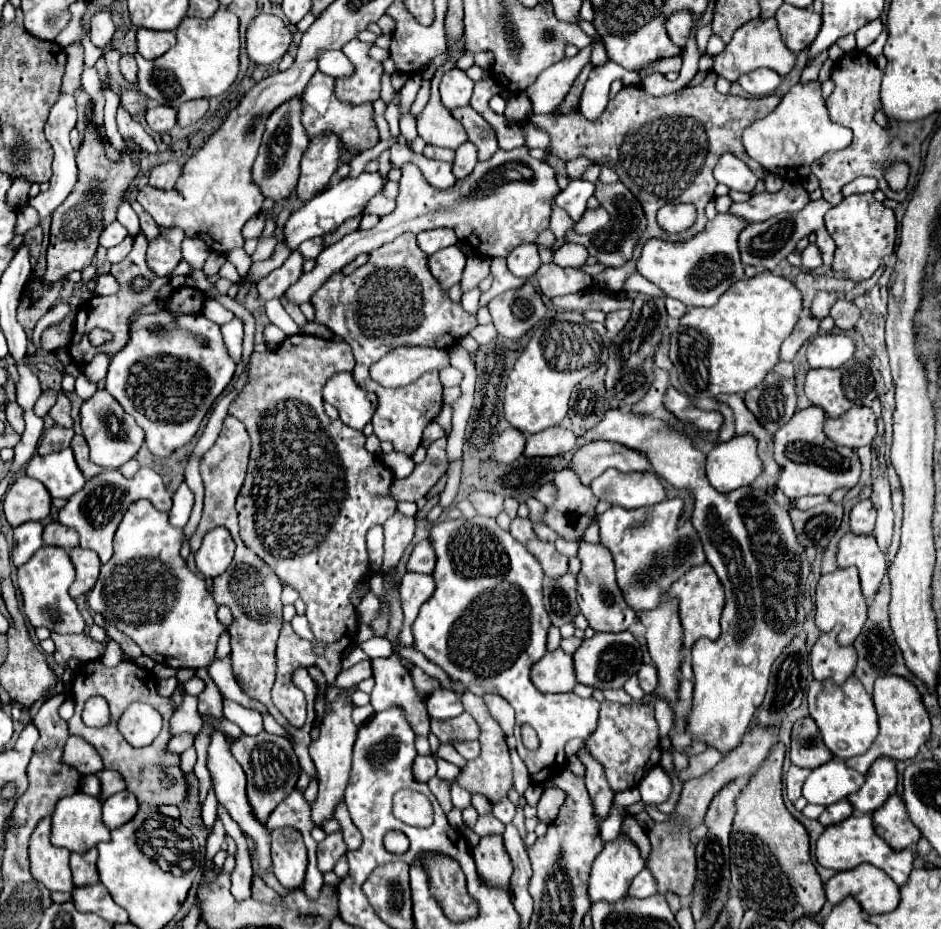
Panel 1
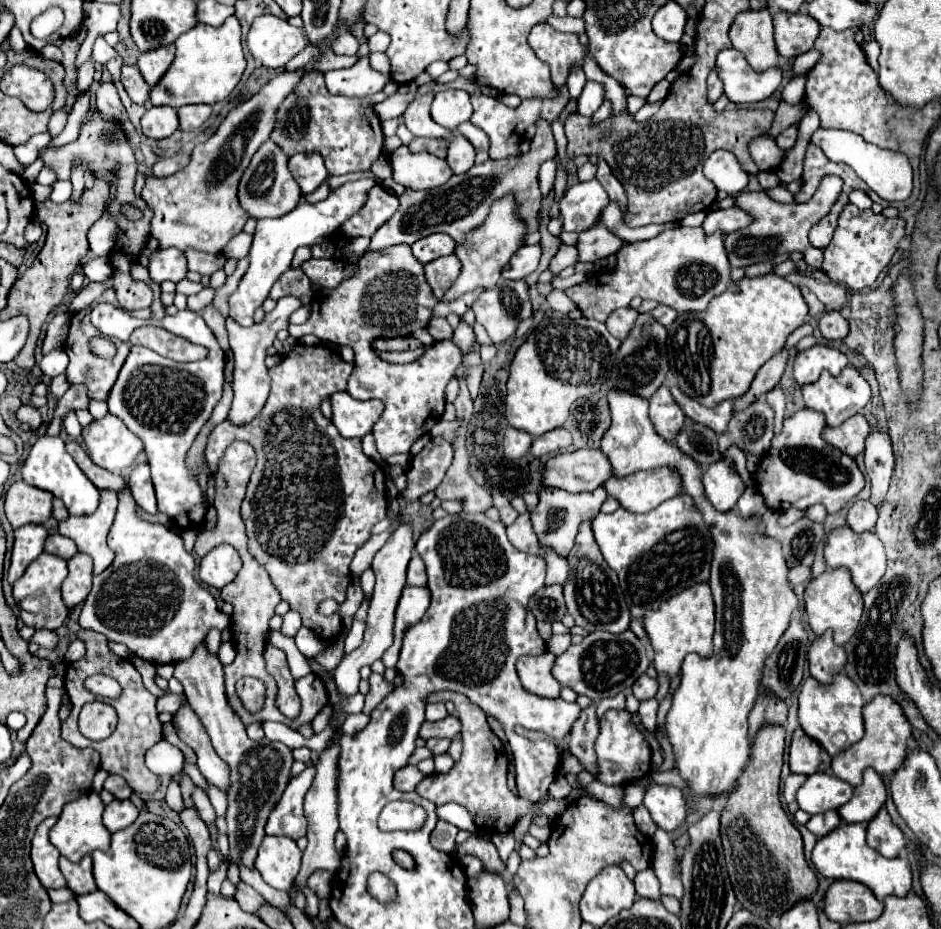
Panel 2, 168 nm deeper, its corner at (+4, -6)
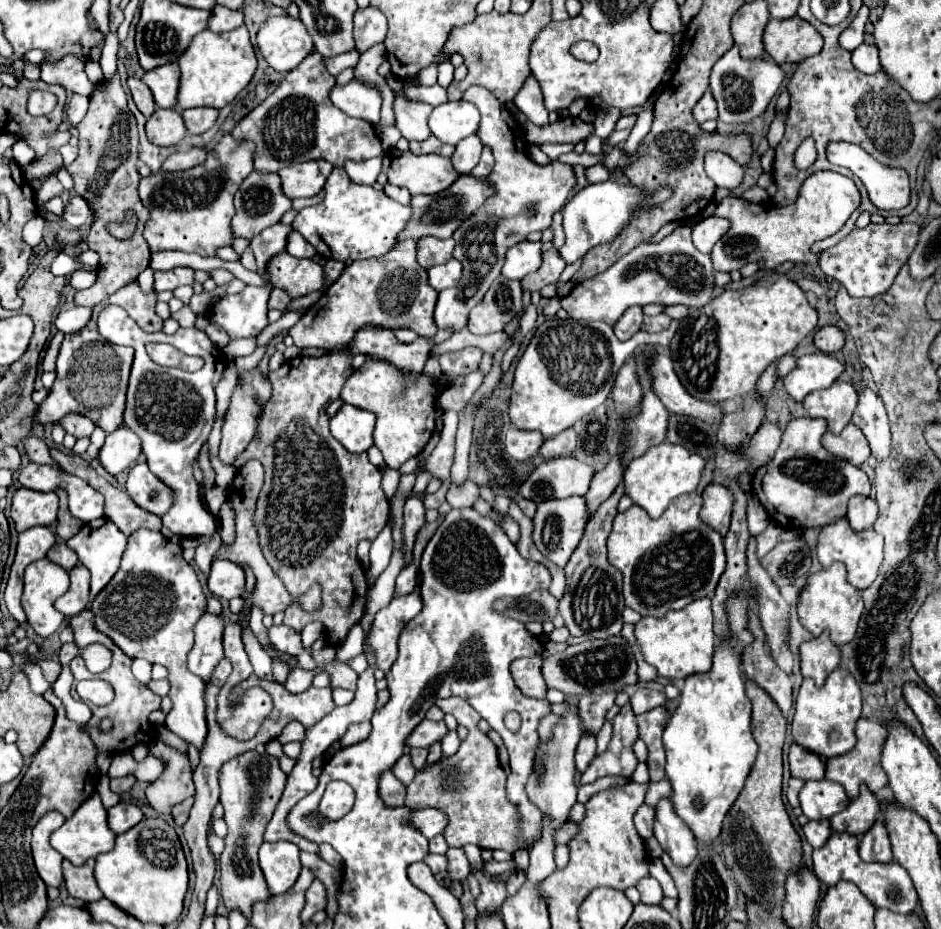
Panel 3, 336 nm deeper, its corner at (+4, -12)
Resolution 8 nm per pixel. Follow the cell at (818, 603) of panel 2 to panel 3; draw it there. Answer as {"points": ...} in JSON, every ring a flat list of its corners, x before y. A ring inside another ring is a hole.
{"points":[[835,562,831,568,815,572,807,578,805,588,797,598,797,616,803,628,807,628,813,636,819,636,823,630,831,632,831,640,841,646,855,636,857,622,863,614,863,598,861,592,849,584,847,570,843,564]]}

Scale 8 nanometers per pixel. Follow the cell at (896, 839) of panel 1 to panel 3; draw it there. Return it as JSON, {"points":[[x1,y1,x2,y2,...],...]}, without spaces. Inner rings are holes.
{"points":[[877,820,871,826,871,830,861,836,859,856,865,862,891,862,893,860,891,842,889,842,889,836,887,836,883,820]]}

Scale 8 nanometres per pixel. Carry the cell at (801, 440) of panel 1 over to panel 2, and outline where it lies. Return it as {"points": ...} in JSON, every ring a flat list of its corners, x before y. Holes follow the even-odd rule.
{"points":[[809,408,785,418,783,430,771,440,771,450,763,456,759,474,755,476,757,490,763,494,771,510,799,508,807,510,813,504,823,504,829,514,839,512,863,490,865,480,857,462,833,448,821,438,825,418]]}

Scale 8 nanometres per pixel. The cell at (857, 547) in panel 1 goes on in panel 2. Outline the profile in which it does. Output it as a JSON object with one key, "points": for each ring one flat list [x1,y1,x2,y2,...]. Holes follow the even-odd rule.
{"points":[[847,526,835,528,829,534,827,544,825,544,825,560,827,560,829,568,839,568,839,566,849,568,853,574,853,584,857,586,857,590,861,594,867,594,871,588,875,588,885,574,885,548,883,548,881,540,877,538,877,534,873,534,873,532,855,534]]}

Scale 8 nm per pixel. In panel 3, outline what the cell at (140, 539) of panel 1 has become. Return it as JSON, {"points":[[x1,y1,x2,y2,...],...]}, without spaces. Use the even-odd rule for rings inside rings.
{"points":[[139,530,135,532,127,542,127,552,123,554,121,568,113,576,111,584,99,596,95,598,91,610,95,612,95,626,111,636,115,644,129,656,129,658,145,658,151,664,160,664,169,670,169,698,173,702,173,710,167,714,167,726,173,730,179,738,185,742,195,744,197,748,203,746,203,740,207,736,207,722,205,722,205,682,203,678,195,676,187,668,187,654,193,648,193,626,195,620,207,610,205,594,201,590,201,584,197,580,195,570,183,560,183,548,167,538,163,538,161,532,153,530]]}

